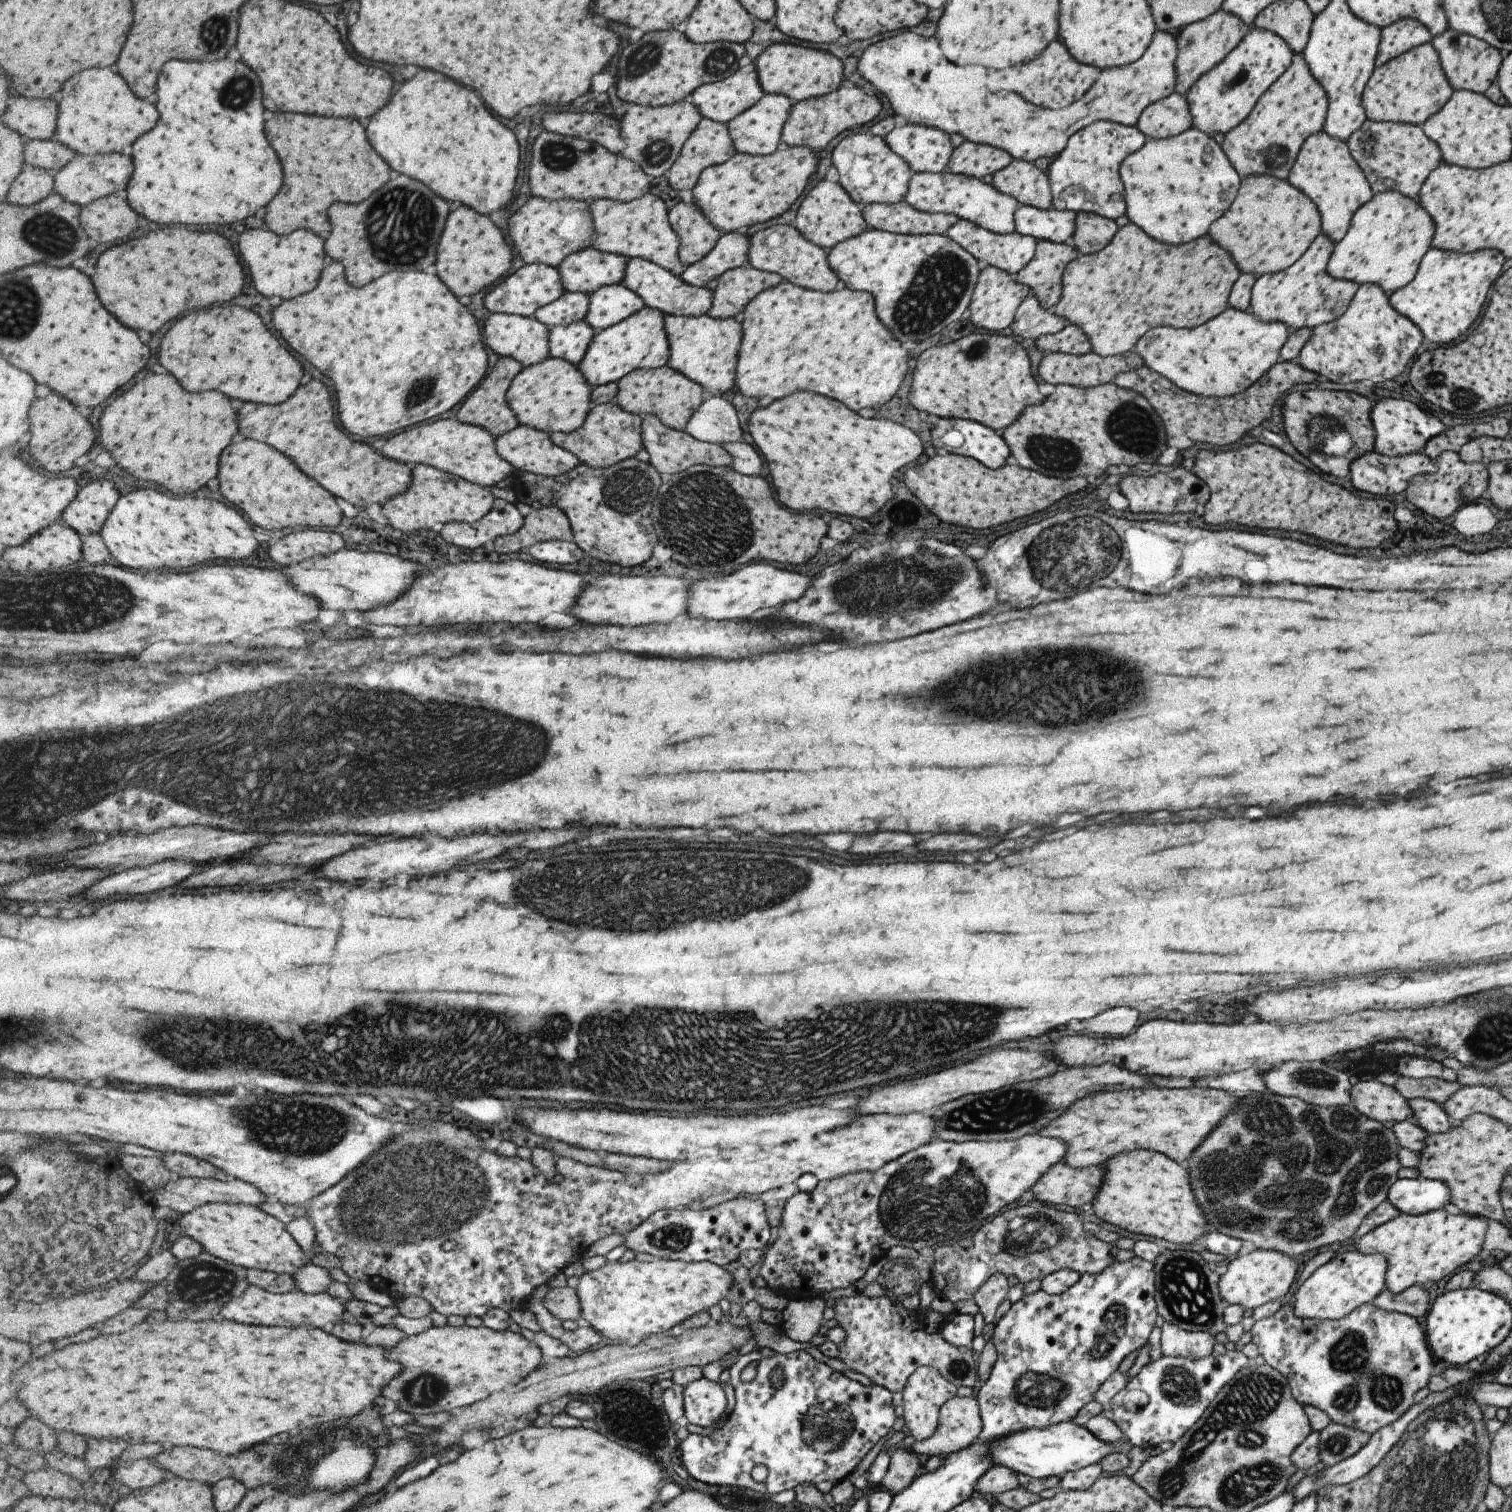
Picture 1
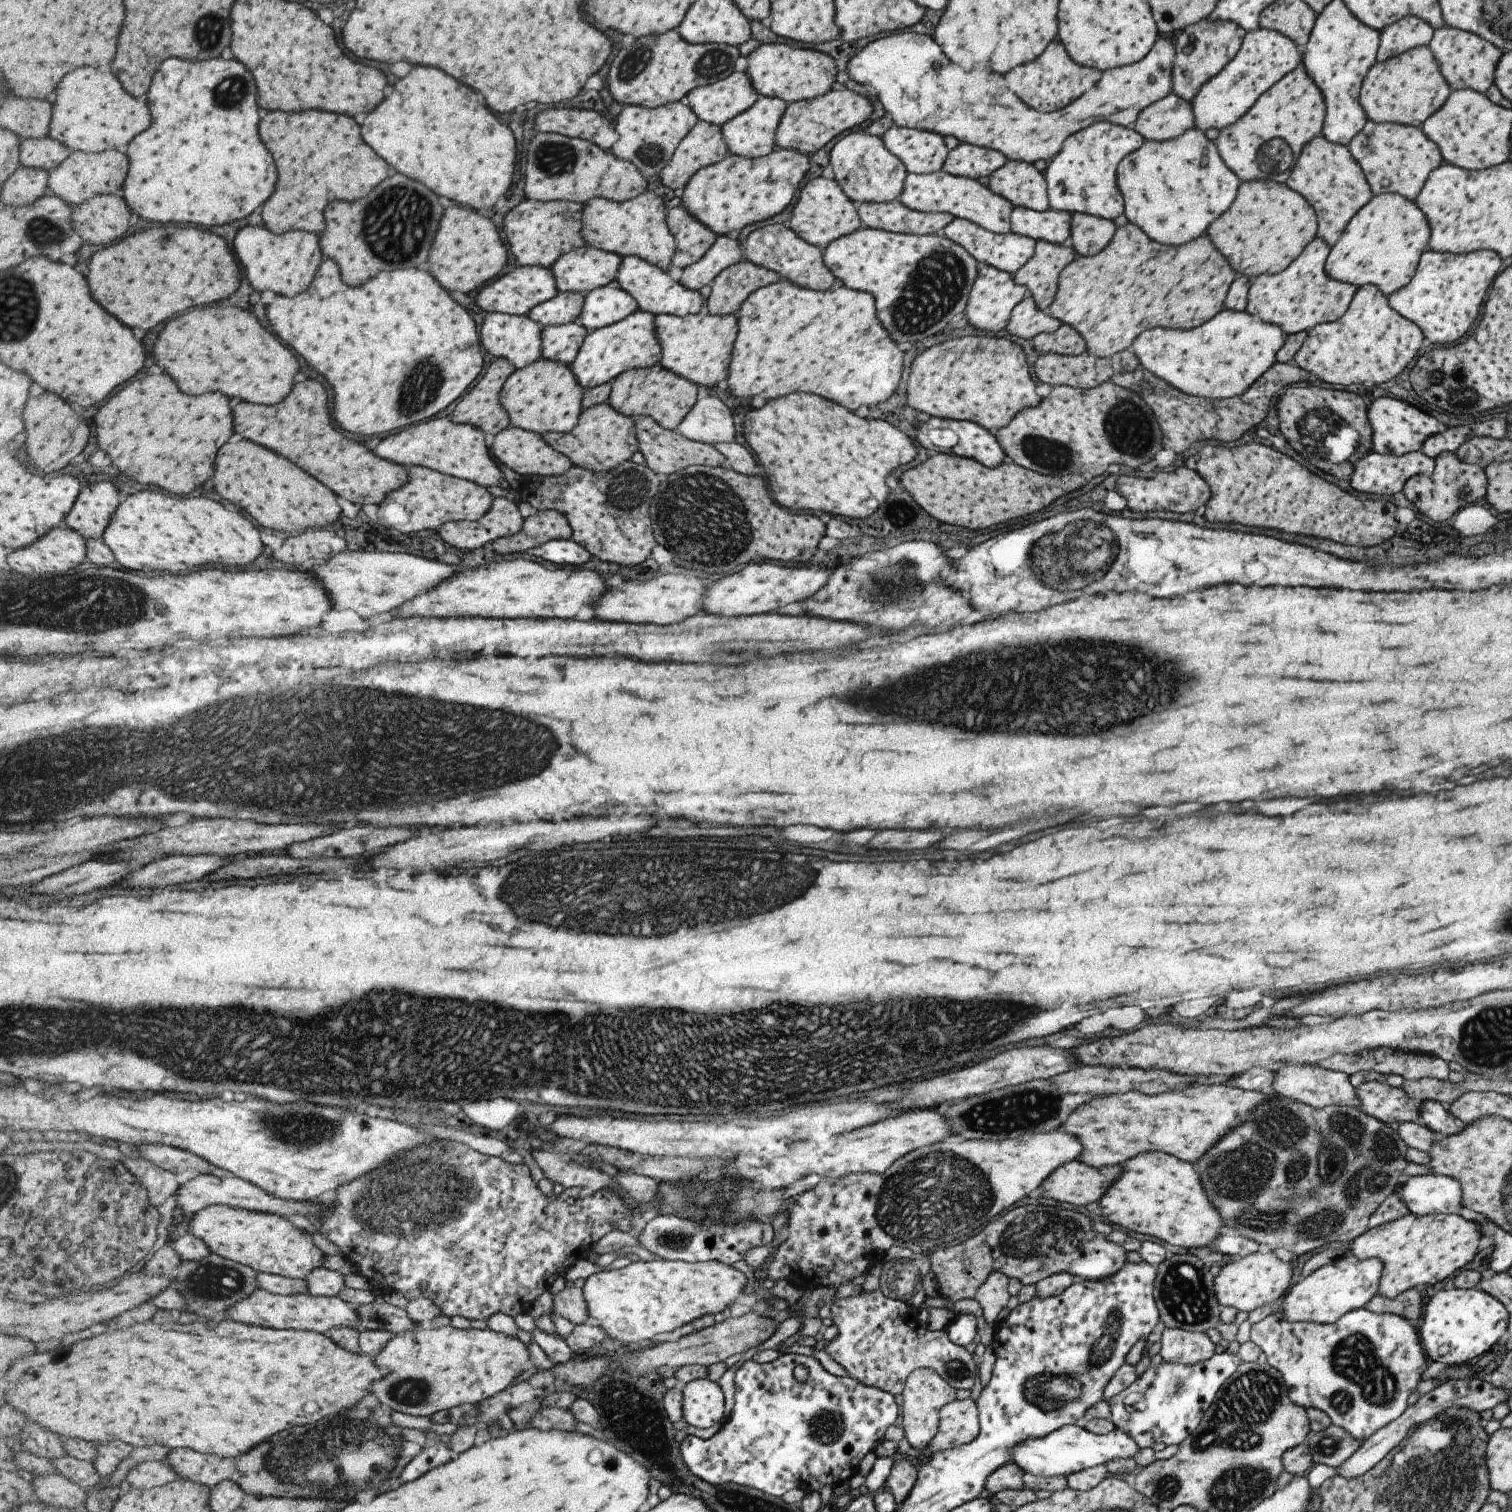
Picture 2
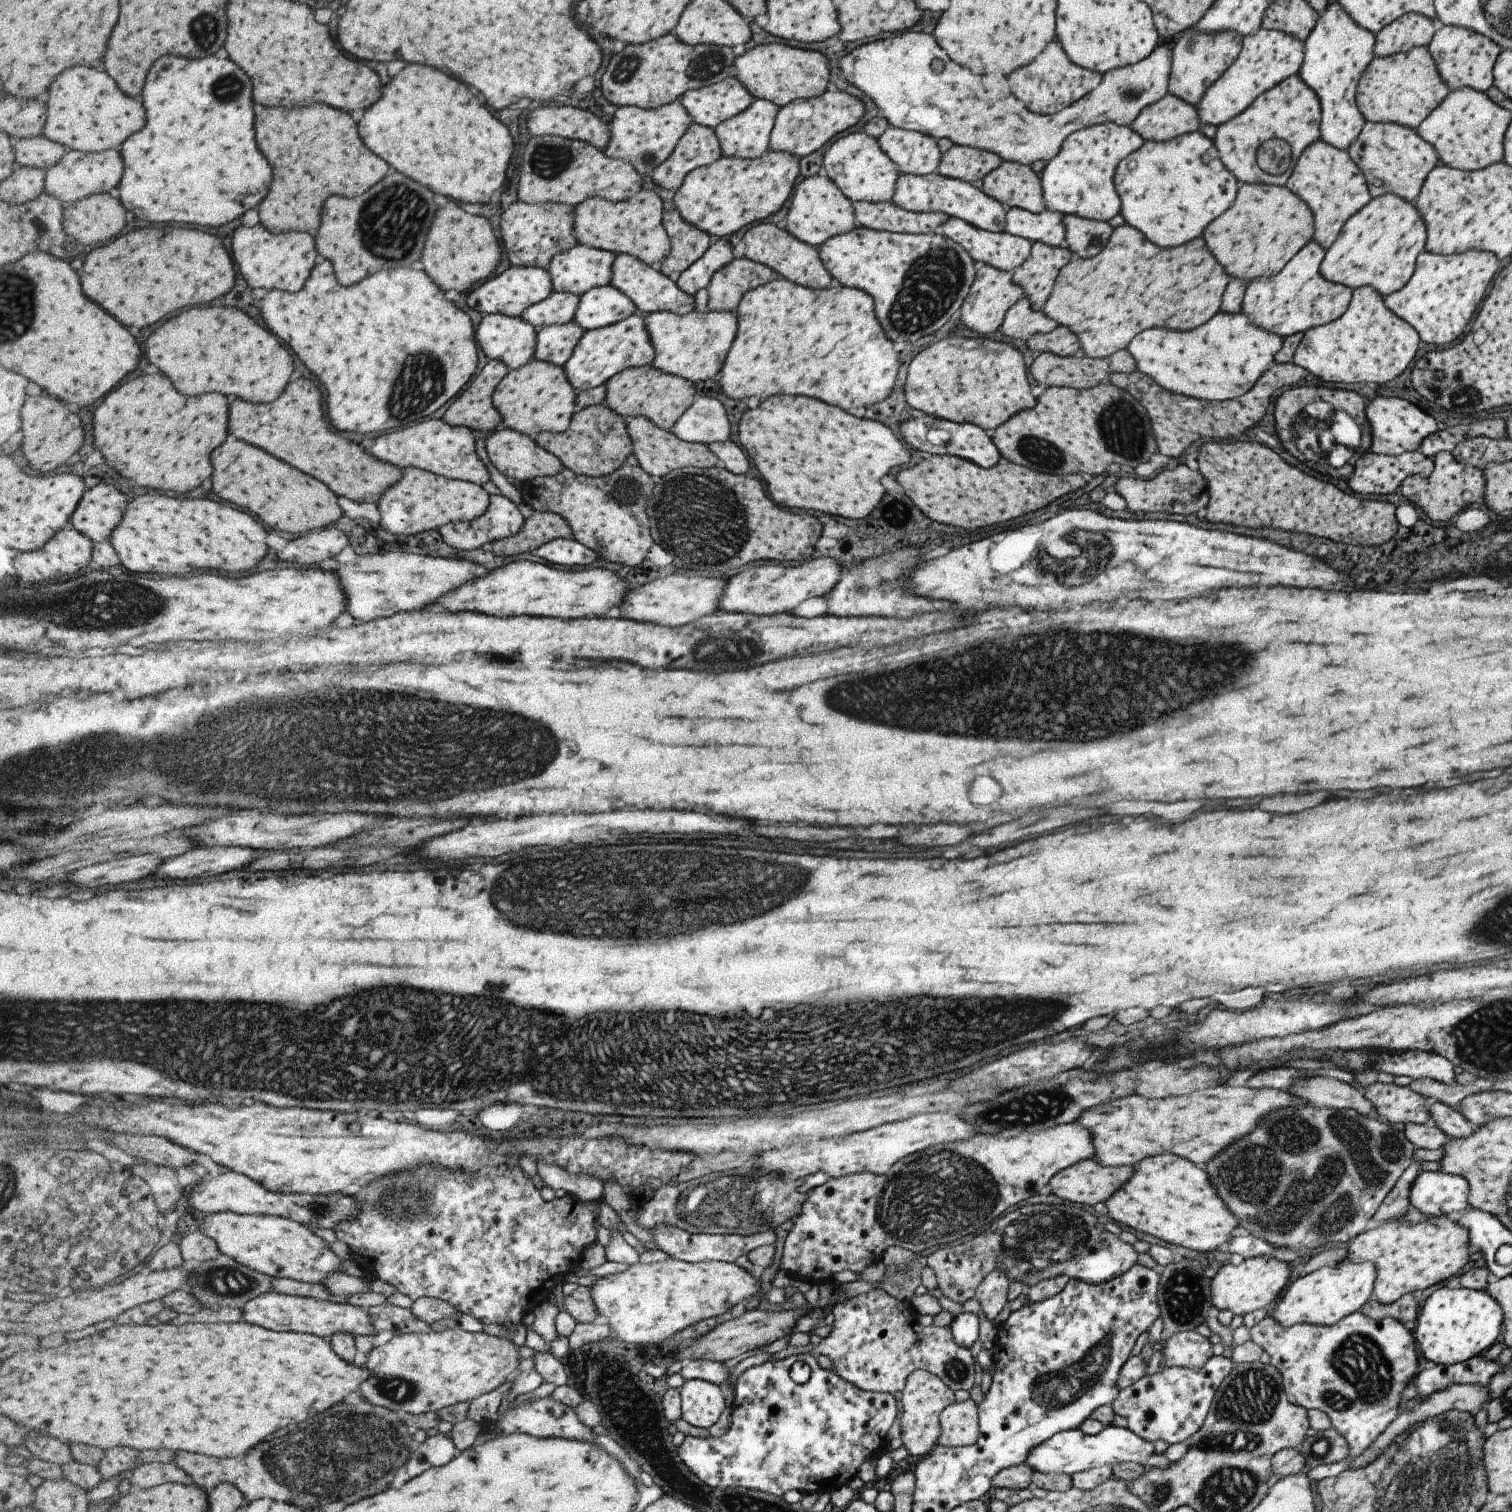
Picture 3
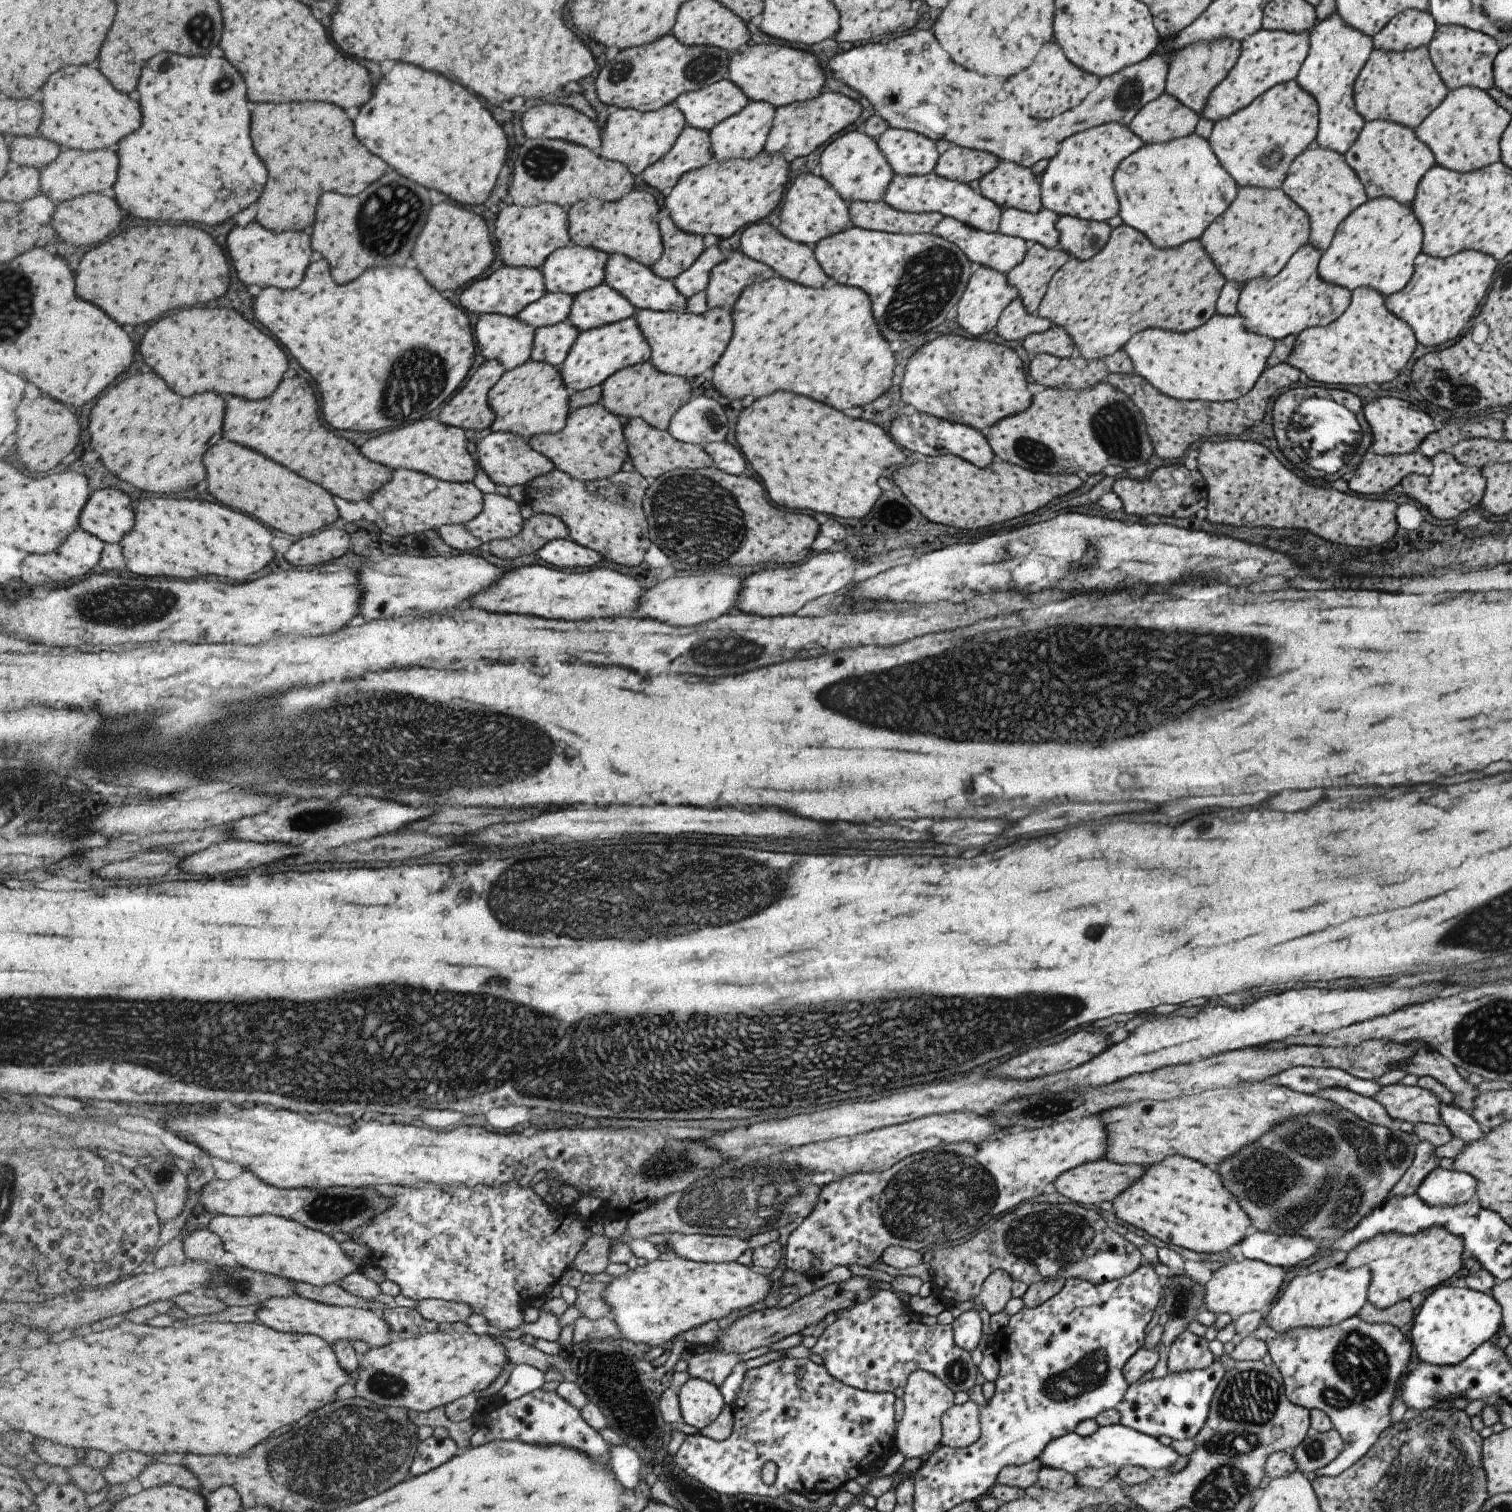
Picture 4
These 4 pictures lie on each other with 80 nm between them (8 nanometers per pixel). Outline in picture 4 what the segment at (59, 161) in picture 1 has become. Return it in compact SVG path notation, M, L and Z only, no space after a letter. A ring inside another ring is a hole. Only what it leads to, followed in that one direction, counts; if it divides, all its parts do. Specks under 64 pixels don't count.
M35 134L33 137L14 137L11 143L13 164L29 165L40 170L49 166L53 160L59 158L61 146L49 142L47 138Z

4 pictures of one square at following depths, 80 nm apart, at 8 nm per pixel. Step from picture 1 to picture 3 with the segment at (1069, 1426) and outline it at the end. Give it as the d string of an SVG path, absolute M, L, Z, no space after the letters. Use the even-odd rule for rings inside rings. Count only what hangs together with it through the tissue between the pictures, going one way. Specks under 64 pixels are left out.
M1111 1424L1094 1435L1085 1434L1078 1427L1056 1432L1047 1440L1031 1448L1023 1463L1038 1473L1071 1476L1075 1473L1103 1465L1111 1467L1124 1462L1143 1462L1145 1458L1153 1453L1152 1442L1140 1439L1126 1428Z

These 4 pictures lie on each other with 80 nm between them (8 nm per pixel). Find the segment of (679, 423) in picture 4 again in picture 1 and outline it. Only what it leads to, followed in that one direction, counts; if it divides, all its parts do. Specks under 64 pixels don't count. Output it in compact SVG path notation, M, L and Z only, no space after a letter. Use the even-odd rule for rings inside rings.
M709 395L691 417L686 431L700 441L722 445L743 438L735 406L725 398L711 398Z

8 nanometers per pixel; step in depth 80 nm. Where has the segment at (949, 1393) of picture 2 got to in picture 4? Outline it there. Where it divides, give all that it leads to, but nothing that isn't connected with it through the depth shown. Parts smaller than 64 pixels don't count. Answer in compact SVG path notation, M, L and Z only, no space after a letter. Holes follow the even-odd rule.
M917 1369L906 1378L902 1388L903 1414L896 1423L894 1444L897 1451L905 1459L917 1458L921 1454L931 1455L939 1446L941 1440L940 1418L950 1406L953 1406L953 1393L936 1377L929 1372Z

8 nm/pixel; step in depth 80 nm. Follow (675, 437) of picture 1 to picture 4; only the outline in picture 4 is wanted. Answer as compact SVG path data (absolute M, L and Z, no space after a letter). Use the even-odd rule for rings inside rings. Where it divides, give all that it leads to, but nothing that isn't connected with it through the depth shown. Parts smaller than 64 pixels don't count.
M644 418L630 419L625 426L625 433L631 462L634 468L647 478L652 476L658 479L666 472L675 469L702 469L714 466L714 457L706 451L704 446L677 440L669 431L662 431L651 426L651 423Z

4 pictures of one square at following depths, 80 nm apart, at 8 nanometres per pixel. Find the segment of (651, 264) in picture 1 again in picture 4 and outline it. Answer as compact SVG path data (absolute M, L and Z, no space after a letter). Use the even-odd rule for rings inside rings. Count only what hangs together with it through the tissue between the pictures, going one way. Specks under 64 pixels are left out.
M623 253L611 254L607 263L605 283L611 285L617 292L623 293L623 296L626 296L637 310L687 312L687 297L679 292L673 279L659 276L652 267L641 264Z

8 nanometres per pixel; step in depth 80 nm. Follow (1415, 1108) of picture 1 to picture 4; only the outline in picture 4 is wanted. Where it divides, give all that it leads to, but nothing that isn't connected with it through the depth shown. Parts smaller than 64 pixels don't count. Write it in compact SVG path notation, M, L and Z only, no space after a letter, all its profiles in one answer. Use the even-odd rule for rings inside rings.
M1441 1103L1438 1111L1445 1128L1450 1130L1453 1137L1461 1138L1465 1143L1477 1140L1485 1134L1469 1112L1463 1108Z

